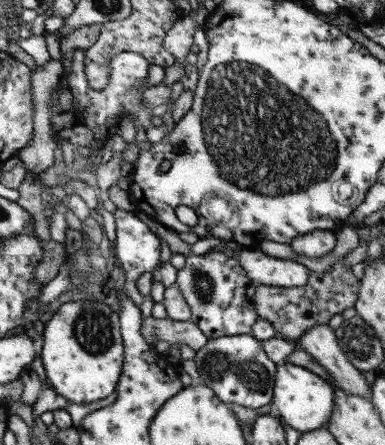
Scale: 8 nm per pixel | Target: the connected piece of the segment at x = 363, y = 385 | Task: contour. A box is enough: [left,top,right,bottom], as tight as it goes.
[297,324,369,397]

